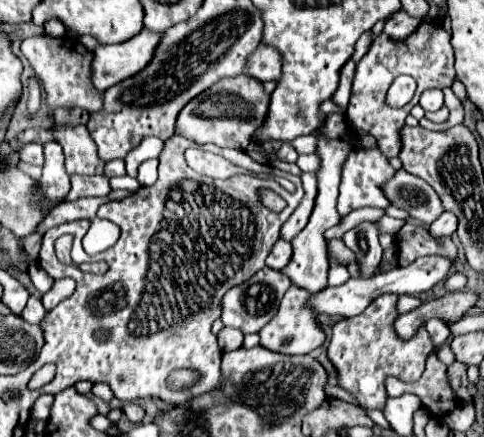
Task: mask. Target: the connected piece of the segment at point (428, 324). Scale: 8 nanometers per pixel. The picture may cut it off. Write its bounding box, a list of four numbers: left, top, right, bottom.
[424,318,450,348]

